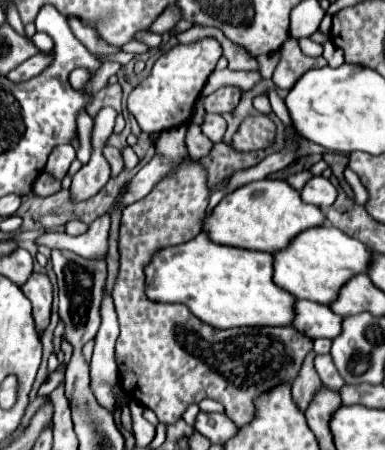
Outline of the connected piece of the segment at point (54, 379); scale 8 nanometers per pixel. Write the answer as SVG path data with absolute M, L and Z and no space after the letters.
M53 372L53 374L41 384L41 388L39 388L37 394L39 394L39 396L49 396L61 380L63 380L63 374L61 374L61 372Z

